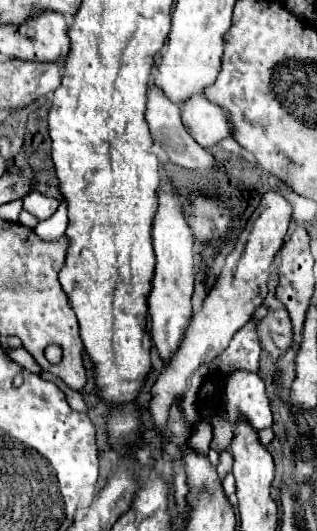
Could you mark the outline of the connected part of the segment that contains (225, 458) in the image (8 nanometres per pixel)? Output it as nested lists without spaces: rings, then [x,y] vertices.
[[[226,450],[226,452],[220,452],[220,462],[218,462],[218,478],[224,480],[226,474],[232,472],[232,454]]]

